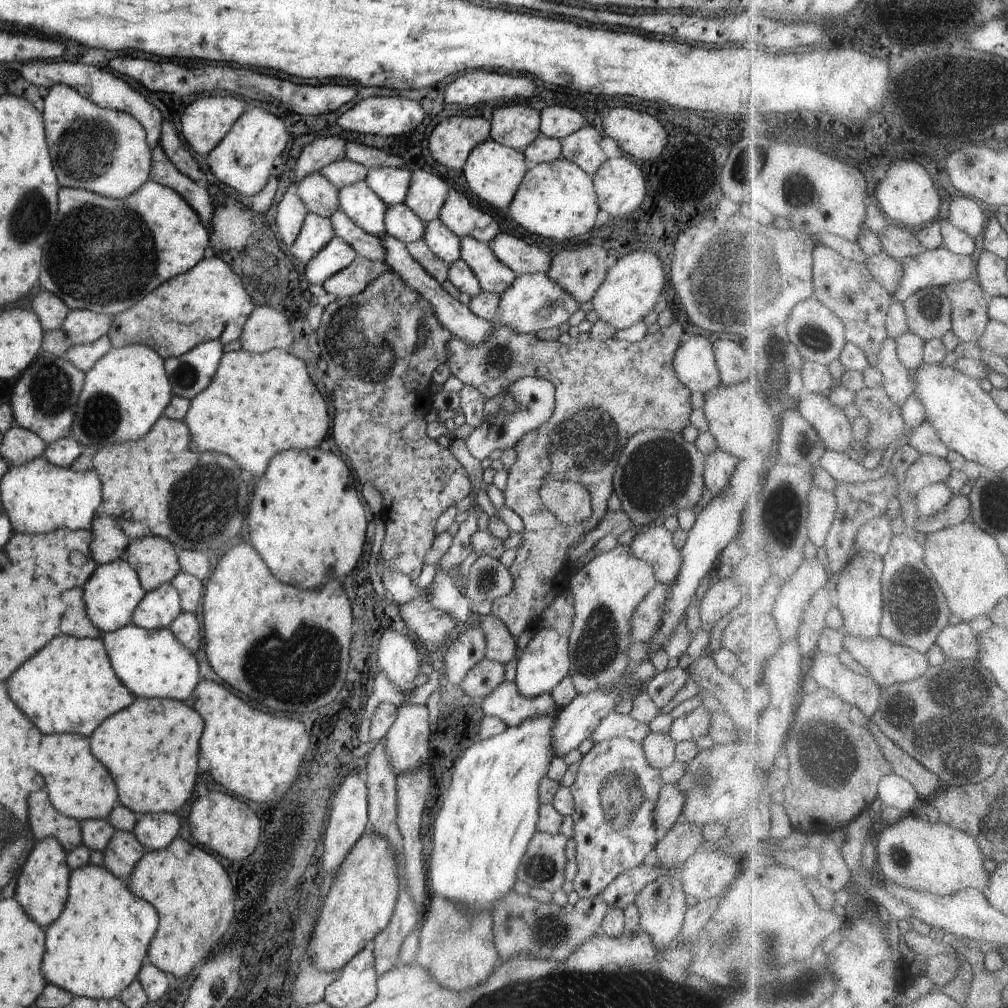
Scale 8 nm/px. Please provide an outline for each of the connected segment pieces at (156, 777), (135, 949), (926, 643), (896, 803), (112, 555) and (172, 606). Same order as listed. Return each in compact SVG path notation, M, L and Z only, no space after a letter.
M137 698L130 708L116 712L92 732L90 752L112 774L122 806L137 814L175 813L192 798L198 780L202 720L184 702Z
M86 864L71 870L68 896L62 914L45 929L46 952L42 958L41 974L46 982L58 986L74 997L90 999L117 998L137 979L138 972L147 962L150 943L156 936L160 916L146 900L136 898L125 880L114 876L104 866Z
M898 536L891 547L891 552L885 557L885 574L883 577L885 593L885 616L881 634L893 642L907 645L923 654L928 654L939 642L939 637L950 625L952 618L951 605L936 579L935 573L926 562L926 545L915 539Z
M895 773L884 776L879 787L879 797L884 805L891 805L906 813L914 812L916 800L922 798L909 779Z
M97 515L90 526L93 538L89 544L92 558L100 565L123 559L130 538L117 522L108 516Z
M166 582L156 590L146 592L134 610L131 622L146 630L160 630L168 628L182 612L180 593Z

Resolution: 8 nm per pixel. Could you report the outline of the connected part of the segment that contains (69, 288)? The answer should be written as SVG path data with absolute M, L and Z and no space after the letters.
M150 179L136 192L122 199L62 187L57 209L52 232L54 238L48 238L44 244L40 284L44 290L58 296L70 310L88 309L108 316L120 314L159 284L188 272L209 254L210 231L200 216L175 190Z

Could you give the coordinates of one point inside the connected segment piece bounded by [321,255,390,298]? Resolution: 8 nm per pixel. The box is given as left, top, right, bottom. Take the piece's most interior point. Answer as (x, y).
(353, 279)

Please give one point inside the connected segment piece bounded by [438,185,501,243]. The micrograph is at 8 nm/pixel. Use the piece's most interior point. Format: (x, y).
(458, 215)

